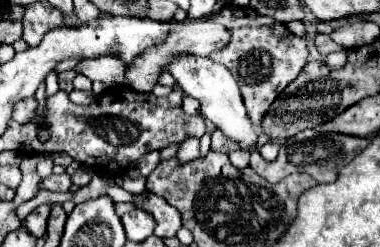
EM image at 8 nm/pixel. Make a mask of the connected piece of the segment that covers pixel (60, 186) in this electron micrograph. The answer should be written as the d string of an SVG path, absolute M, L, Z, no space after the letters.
M66 172L59 174L59 176L53 174L47 180L43 180L41 186L47 188L47 190L53 190L53 192L67 192L69 186L71 186L71 178L67 176Z

